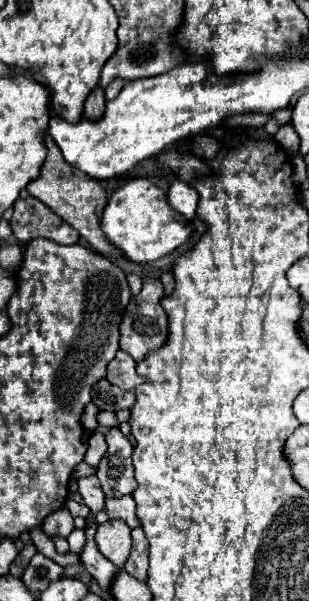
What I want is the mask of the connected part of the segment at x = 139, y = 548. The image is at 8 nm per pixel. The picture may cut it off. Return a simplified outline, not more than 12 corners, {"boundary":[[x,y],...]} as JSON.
{"boundary":[[132,529],[132,553],[124,569],[138,581],[148,573],[148,541]]}

